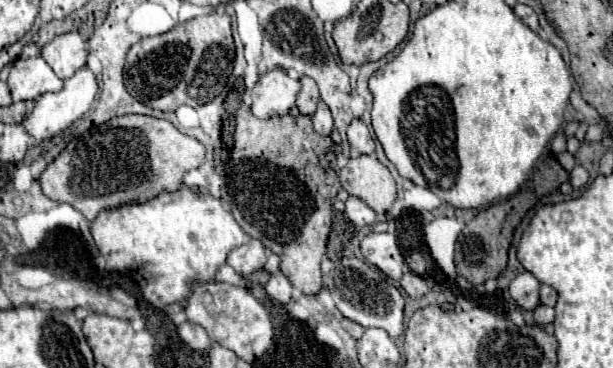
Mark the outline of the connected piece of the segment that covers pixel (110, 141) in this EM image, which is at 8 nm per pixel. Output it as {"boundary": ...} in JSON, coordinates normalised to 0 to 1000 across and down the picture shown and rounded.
{"boundary":[[[201,313],[119,378],[70,465],[67,508],[80,541],[113,552],[152,601],[162,573],[204,552],[237,552],[269,519],[289,519],[302,470],[331,438],[334,399],[318,372],[285,351],[279,329]]]}

